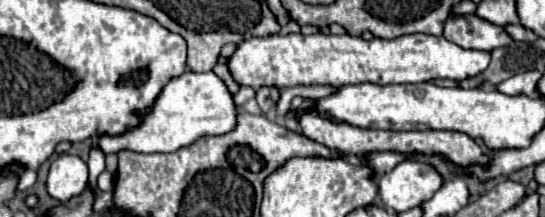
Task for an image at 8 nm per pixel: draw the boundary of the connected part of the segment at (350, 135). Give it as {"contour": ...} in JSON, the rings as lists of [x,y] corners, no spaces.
{"contour":[[[304,113],[300,117],[300,127],[306,137],[312,141],[318,141],[330,149],[336,149],[346,155],[364,155],[372,151],[398,151],[398,153],[420,153],[420,155],[432,155],[442,153],[446,159],[454,161],[456,165],[472,165],[472,163],[486,163],[490,159],[488,151],[480,147],[472,137],[460,131],[370,131],[370,129],[358,129],[352,125],[344,125],[338,121],[330,121],[326,117],[318,117],[316,113]]]}

